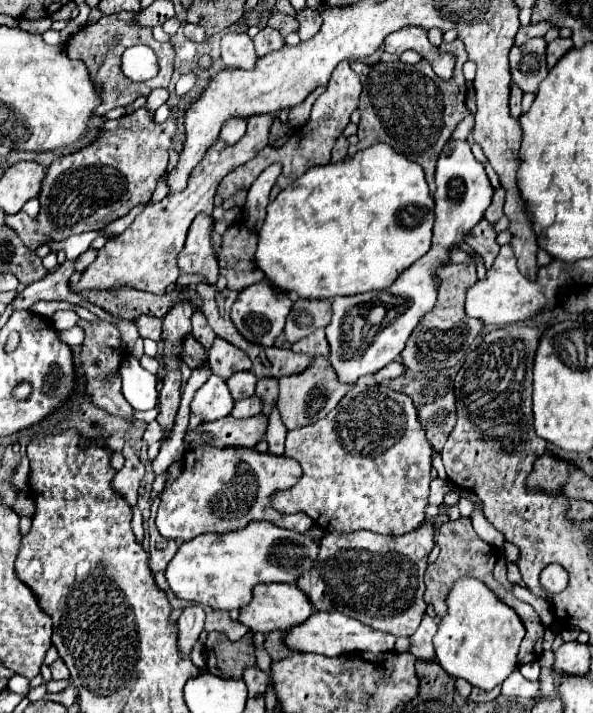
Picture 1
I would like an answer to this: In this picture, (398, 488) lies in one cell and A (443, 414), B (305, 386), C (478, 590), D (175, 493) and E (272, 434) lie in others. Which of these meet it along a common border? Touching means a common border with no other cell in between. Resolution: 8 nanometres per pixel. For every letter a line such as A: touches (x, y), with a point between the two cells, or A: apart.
A: touches (423, 429)
B: touches (323, 416)
C: apart
D: touches (290, 489)
E: touches (284, 443)

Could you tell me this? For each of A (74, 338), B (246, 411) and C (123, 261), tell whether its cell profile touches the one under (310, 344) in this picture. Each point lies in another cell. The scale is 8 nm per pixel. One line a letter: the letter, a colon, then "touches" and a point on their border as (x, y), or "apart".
A: apart
B: apart
C: apart

